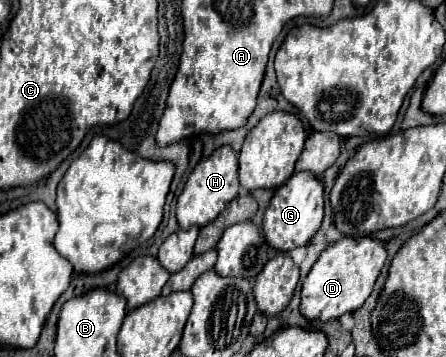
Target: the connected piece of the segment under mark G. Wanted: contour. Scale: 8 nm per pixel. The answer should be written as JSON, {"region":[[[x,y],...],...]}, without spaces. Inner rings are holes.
{"region":[[[296,172],[294,176],[290,176],[290,180],[286,180],[286,184],[282,184],[274,192],[274,196],[264,212],[262,232],[264,232],[266,244],[274,250],[280,250],[280,252],[290,252],[298,246],[308,244],[322,224],[322,216],[324,216],[322,194],[324,194],[324,184],[314,174]]]}

